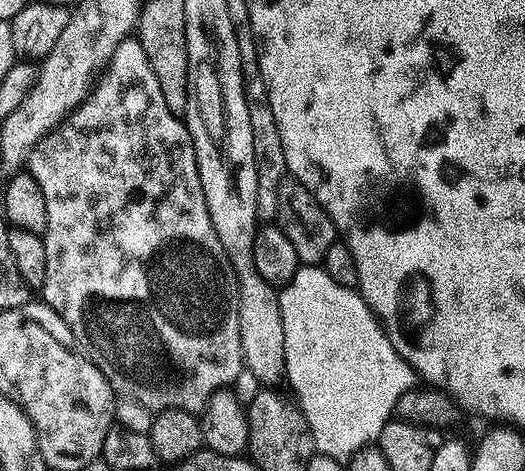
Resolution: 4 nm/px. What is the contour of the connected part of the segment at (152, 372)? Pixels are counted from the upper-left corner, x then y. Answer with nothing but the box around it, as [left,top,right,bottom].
[25,39,243,414]

